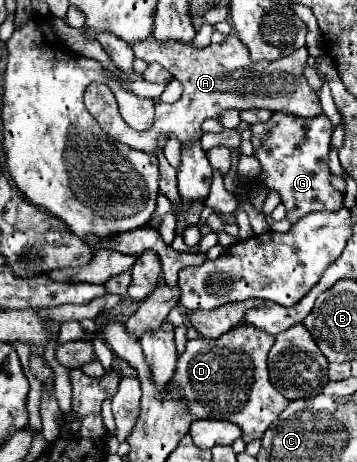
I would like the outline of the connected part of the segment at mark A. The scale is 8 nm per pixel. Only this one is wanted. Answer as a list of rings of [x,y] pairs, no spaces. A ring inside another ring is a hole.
[[[228,35],[224,43],[208,45],[206,49],[194,49],[188,43],[178,43],[178,41],[154,41],[154,37],[148,37],[146,41],[136,41],[132,49],[134,49],[134,55],[138,55],[146,63],[160,63],[184,87],[182,97],[175,103],[155,104],[152,127],[138,133],[136,129],[130,129],[122,121],[118,113],[118,103],[108,85],[104,83],[88,85],[84,93],[84,103],[90,115],[100,123],[100,127],[106,133],[110,133],[112,139],[132,149],[158,155],[160,135],[168,139],[176,137],[182,145],[196,143],[203,135],[200,125],[204,119],[220,117],[222,111],[228,111],[228,109],[238,109],[238,111],[268,109],[268,111],[282,111],[296,117],[316,117],[322,113],[322,107],[318,99],[314,97],[314,91],[306,85],[306,79],[302,77],[302,69],[308,59],[306,47],[300,47],[278,61],[252,61],[246,45],[236,35]]]

